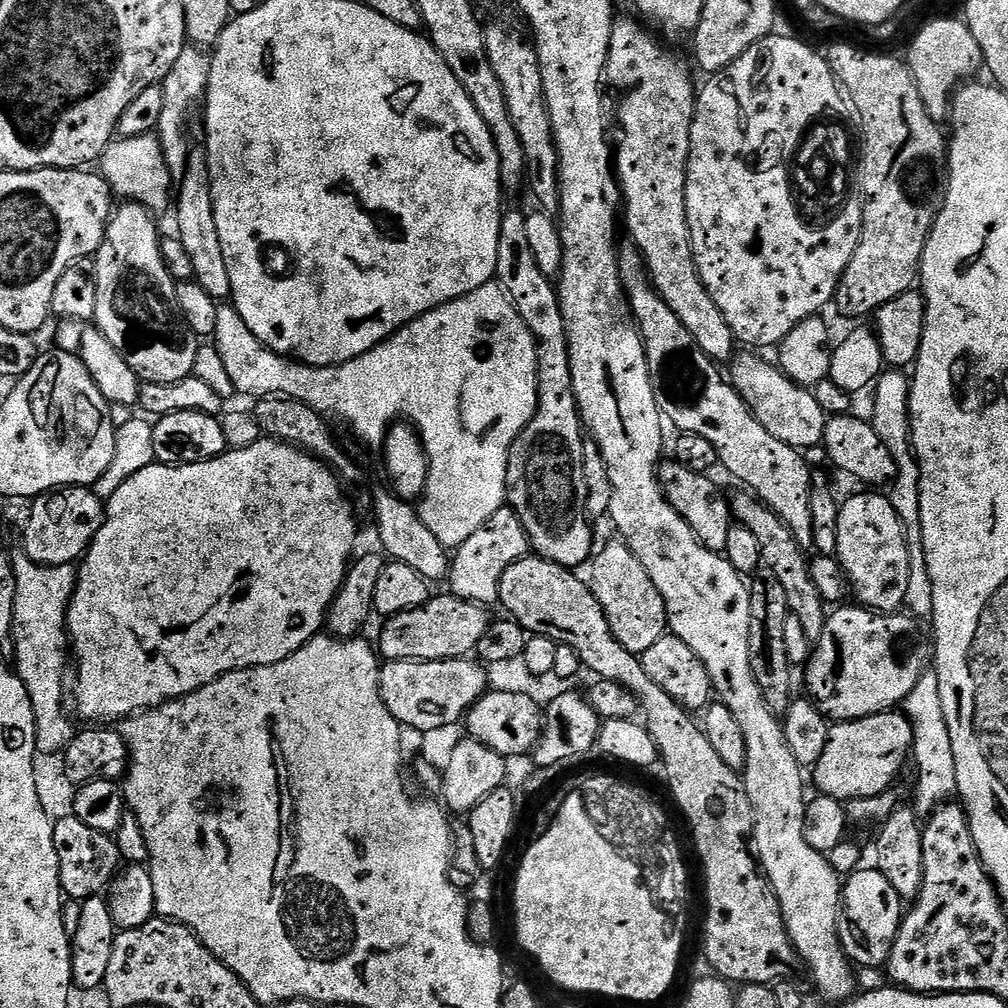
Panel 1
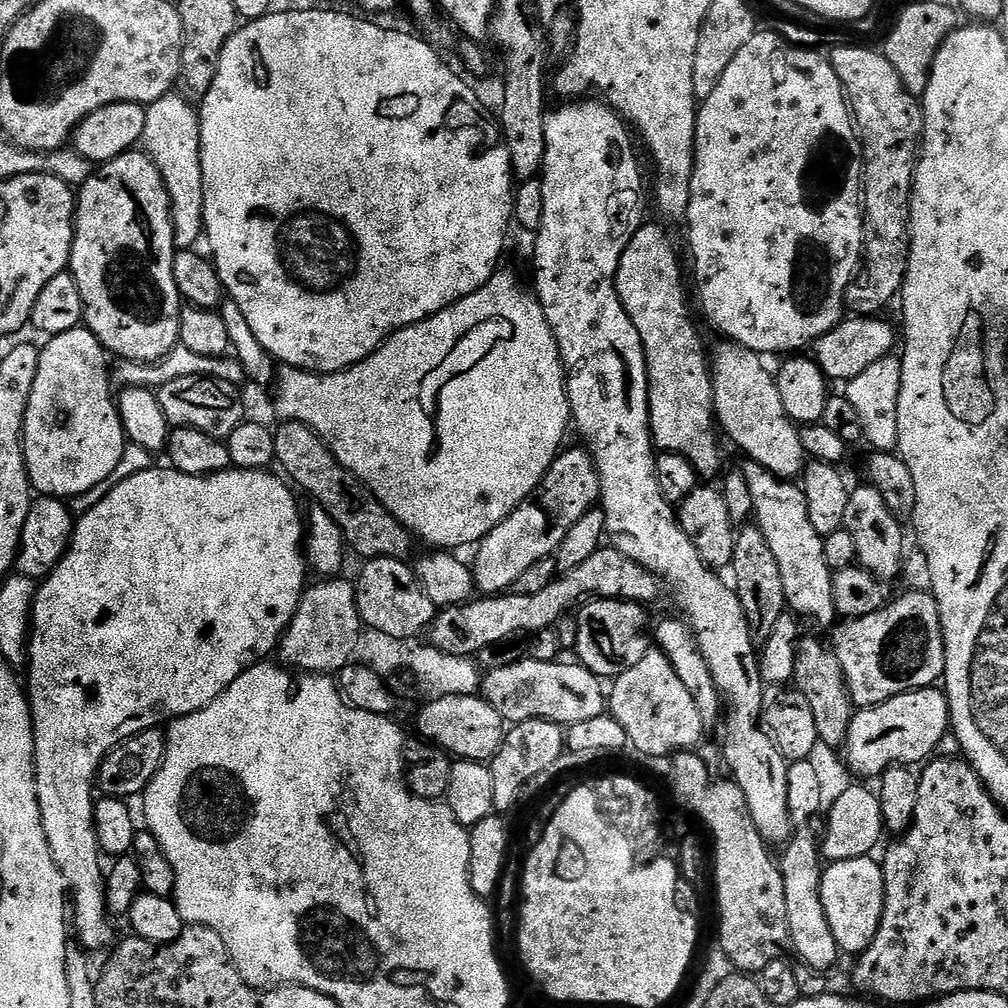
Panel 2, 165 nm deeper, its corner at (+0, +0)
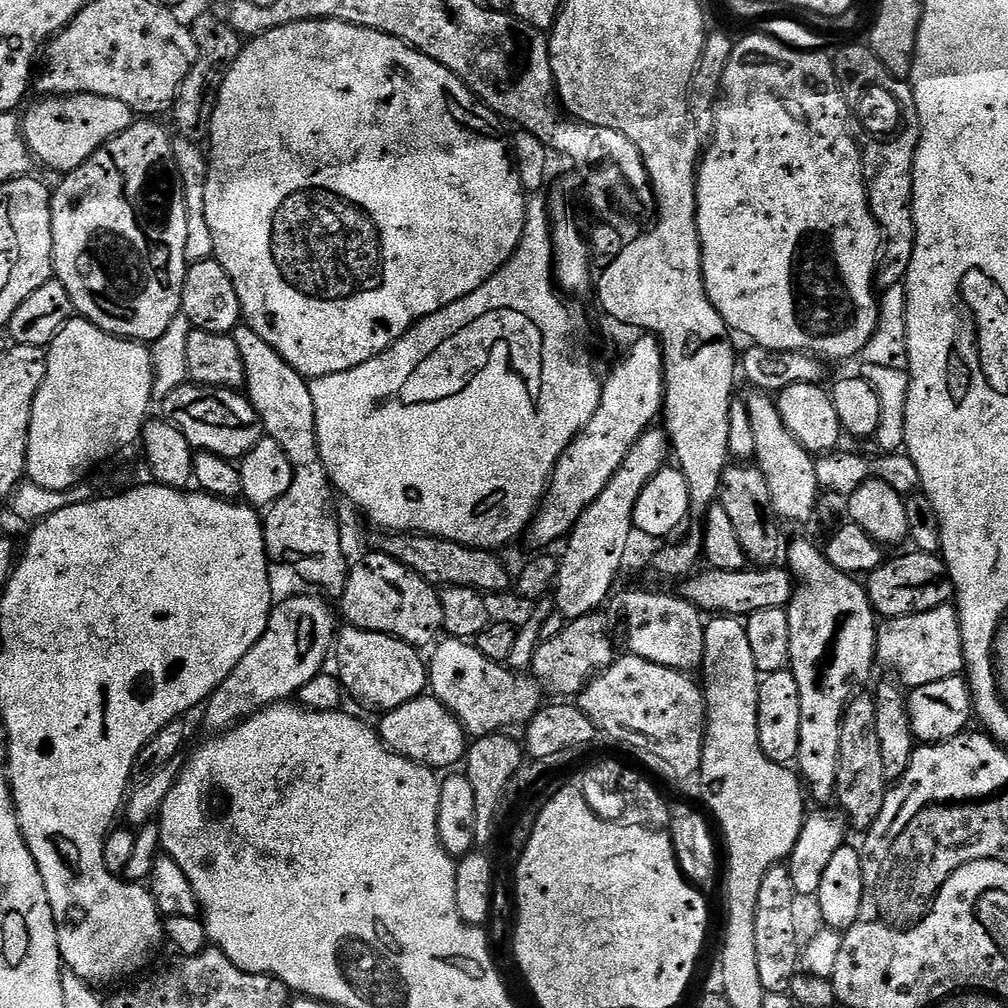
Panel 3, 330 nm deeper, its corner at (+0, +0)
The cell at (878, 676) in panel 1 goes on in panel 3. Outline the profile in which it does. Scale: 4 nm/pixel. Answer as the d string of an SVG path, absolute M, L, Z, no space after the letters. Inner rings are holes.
M951 603L913 616L893 616L879 625L876 633L876 664L889 668L901 685L921 688L965 671L960 616Z

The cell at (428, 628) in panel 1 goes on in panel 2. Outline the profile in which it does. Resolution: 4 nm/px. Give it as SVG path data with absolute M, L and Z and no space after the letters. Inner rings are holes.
M611 546L600 547L597 552L590 554L590 558L586 558L586 562L581 562L574 566L574 570L555 578L557 580L549 584L547 581L537 592L517 591L516 596L488 594L483 598L473 598L467 604L437 611L436 617L426 629L427 643L450 655L472 658L486 646L494 646L494 642L552 628L560 616L571 613L577 605L589 598L630 600L634 604L648 606L651 600L659 598L660 588L662 592L660 577Z

